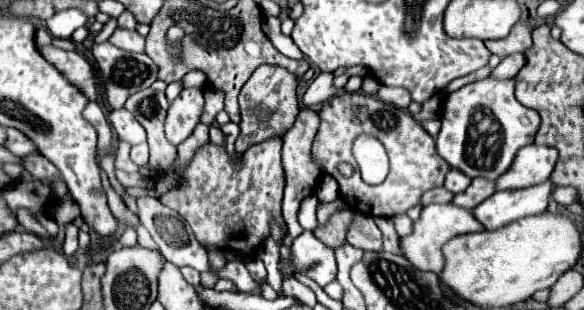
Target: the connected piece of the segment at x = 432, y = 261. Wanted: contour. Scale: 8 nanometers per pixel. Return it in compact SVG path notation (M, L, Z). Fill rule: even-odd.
M428 204L422 208L420 218L414 222L414 232L402 238L402 252L418 270L430 270L430 272L440 274L444 268L442 244L454 236L468 234L468 232L480 232L480 230L484 230L484 226L476 220L472 210L460 208L456 204Z

